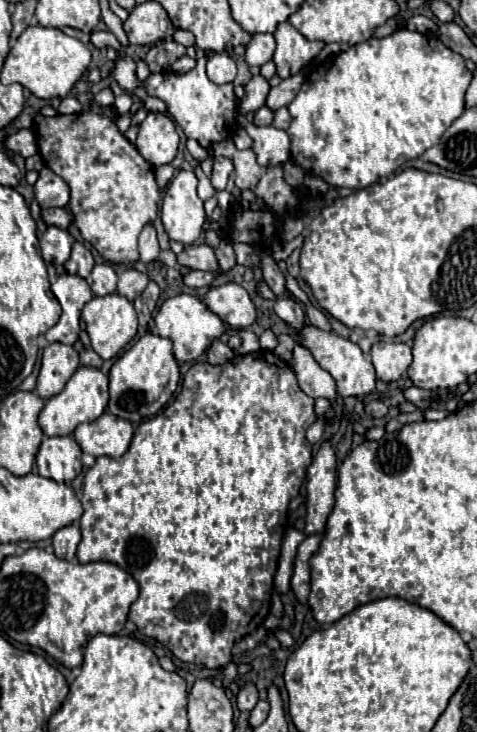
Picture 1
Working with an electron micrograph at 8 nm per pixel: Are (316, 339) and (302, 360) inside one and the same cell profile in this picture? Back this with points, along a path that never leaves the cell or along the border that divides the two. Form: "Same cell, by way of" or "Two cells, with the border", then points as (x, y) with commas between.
Two cells, with the border (298, 341), (301, 341), (301, 344), (309, 350), (317, 364), (331, 375), (338, 395)

